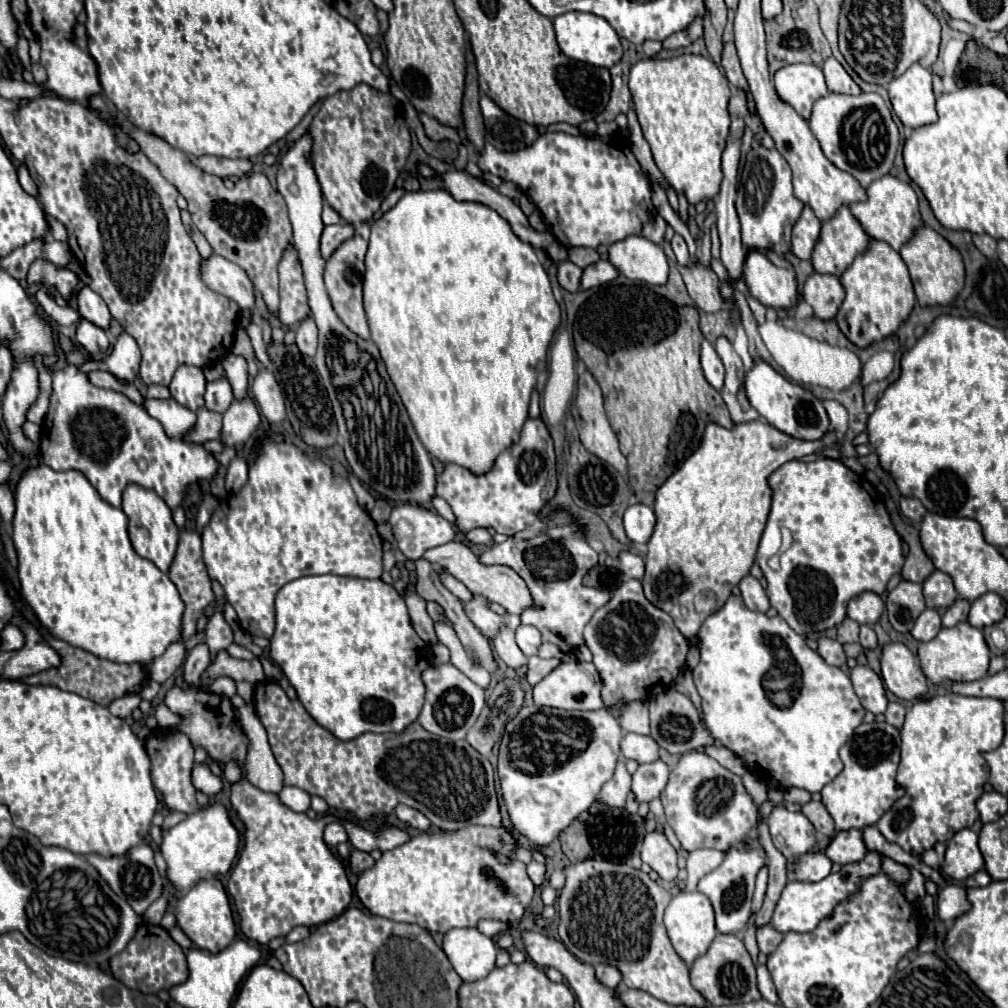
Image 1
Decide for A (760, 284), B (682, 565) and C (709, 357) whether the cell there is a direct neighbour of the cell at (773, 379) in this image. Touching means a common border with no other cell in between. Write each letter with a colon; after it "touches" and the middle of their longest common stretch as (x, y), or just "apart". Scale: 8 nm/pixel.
A: apart
B: touches (791, 435)
C: apart

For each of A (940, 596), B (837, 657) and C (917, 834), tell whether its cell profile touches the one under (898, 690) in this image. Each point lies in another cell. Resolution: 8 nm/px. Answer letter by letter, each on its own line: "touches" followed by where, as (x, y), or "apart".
A: apart
B: apart
C: touches (918, 698)

